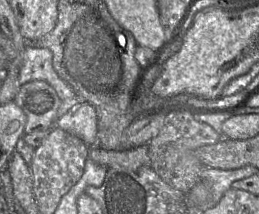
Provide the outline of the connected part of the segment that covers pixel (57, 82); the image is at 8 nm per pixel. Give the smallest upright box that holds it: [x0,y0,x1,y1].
[19,47,76,100]

